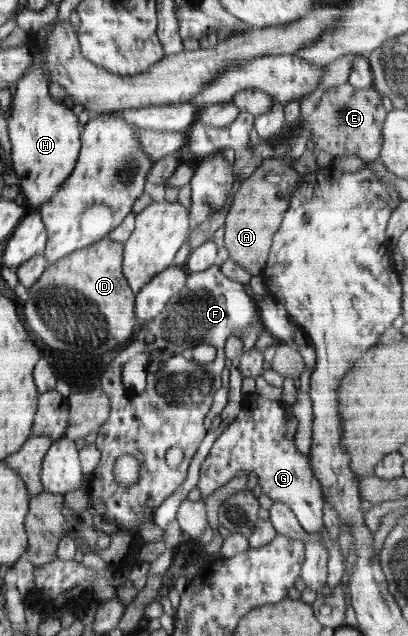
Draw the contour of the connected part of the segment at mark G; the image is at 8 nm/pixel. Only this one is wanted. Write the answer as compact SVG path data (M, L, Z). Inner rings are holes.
M260 394L243 396L239 414L215 439L209 454L199 468L198 488L202 499L206 499L218 488L230 482L239 471L255 471L259 478L262 494L267 494L273 502L286 503L301 527L308 533L320 532L323 529L324 494L321 483L311 471L307 457L301 455L294 447L295 432L298 420L289 416L283 403L265 399Z

